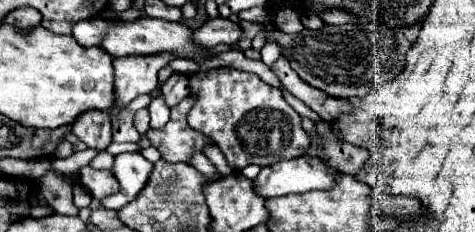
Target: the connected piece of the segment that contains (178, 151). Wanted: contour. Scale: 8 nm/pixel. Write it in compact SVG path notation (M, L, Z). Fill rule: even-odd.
M187 96L181 104L171 108L171 120L163 130L149 130L147 138L153 148L161 152L161 158L167 162L187 162L195 152L201 152L209 138L201 132L195 132L187 124L187 114L193 106L193 96Z

